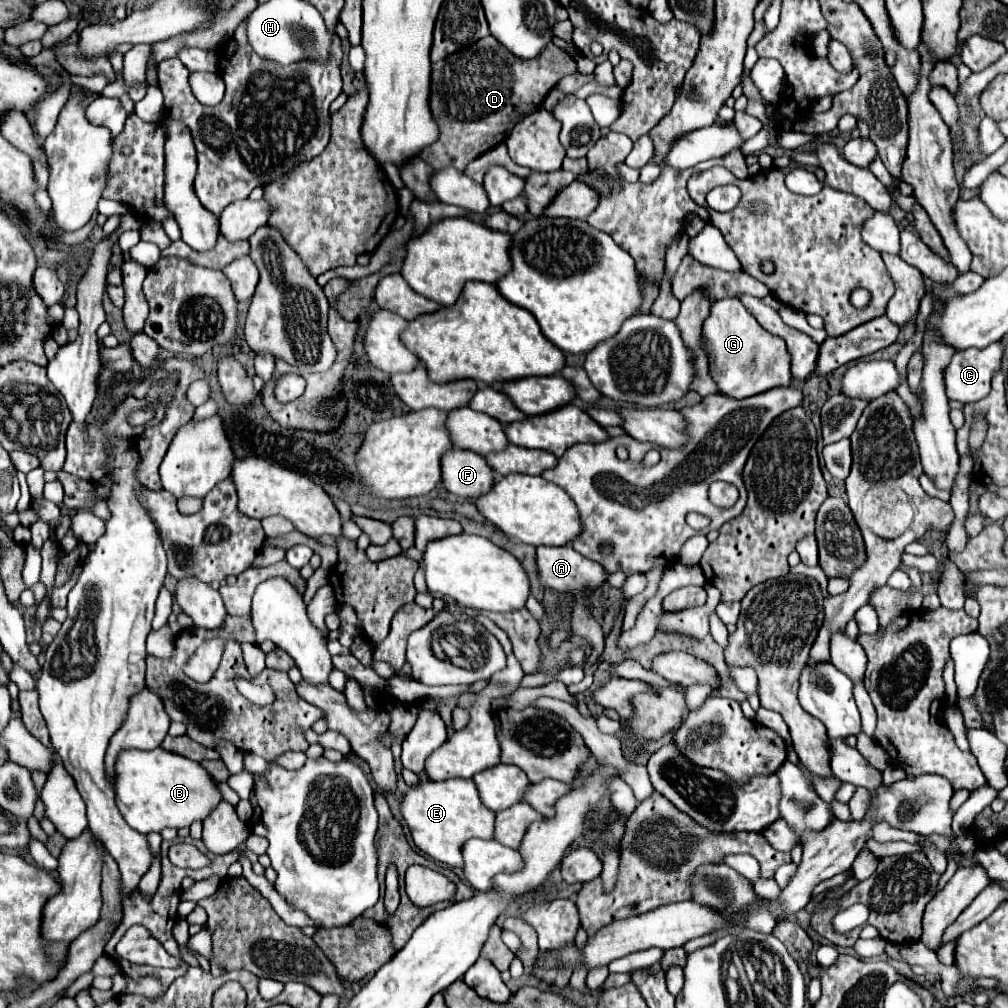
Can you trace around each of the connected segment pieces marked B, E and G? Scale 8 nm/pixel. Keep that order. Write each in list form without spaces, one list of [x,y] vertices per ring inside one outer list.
[[[162,747],[152,751],[126,749],[116,761],[116,805],[126,823],[140,831],[162,831],[166,827],[190,827],[194,821],[204,821],[214,805],[224,797],[218,791],[218,783],[208,777],[208,771],[186,757],[164,751]]]
[[[472,779],[422,781],[406,793],[400,809],[416,847],[450,867],[462,867],[462,845],[468,839],[494,839],[496,815],[484,803],[480,803],[478,789],[474,787]]]
[[[738,297],[718,299],[718,303],[712,303],[702,335],[706,337],[710,349],[710,375],[720,393],[734,399],[744,399],[774,387],[790,387],[790,353],[784,339],[760,327]]]

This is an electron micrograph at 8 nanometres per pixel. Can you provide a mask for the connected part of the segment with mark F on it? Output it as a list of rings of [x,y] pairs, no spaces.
[[[454,449],[442,457],[442,483],[456,497],[476,499],[492,489],[494,471],[482,455]]]

